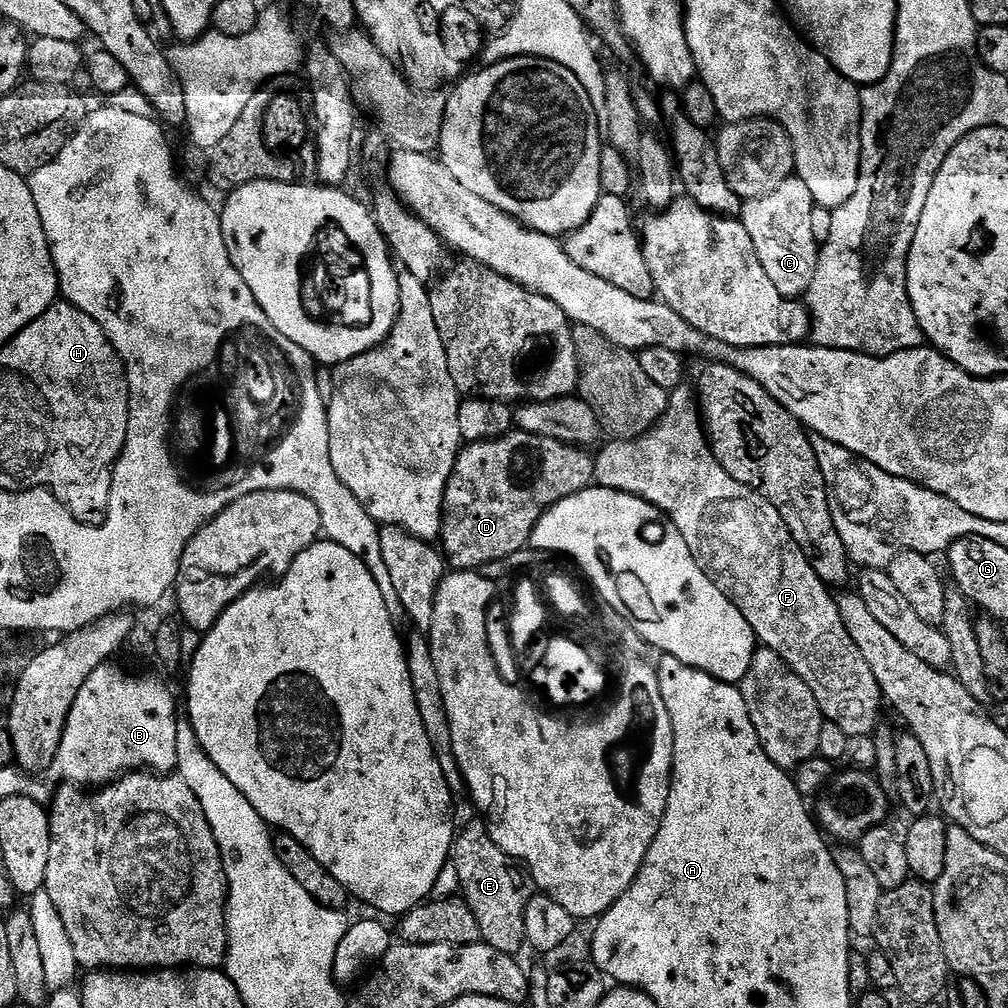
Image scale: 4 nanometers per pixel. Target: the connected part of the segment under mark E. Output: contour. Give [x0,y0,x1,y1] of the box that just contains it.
[450,818,534,954]

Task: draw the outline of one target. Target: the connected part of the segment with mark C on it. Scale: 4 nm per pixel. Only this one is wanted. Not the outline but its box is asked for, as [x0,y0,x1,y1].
[738,174,822,298]

